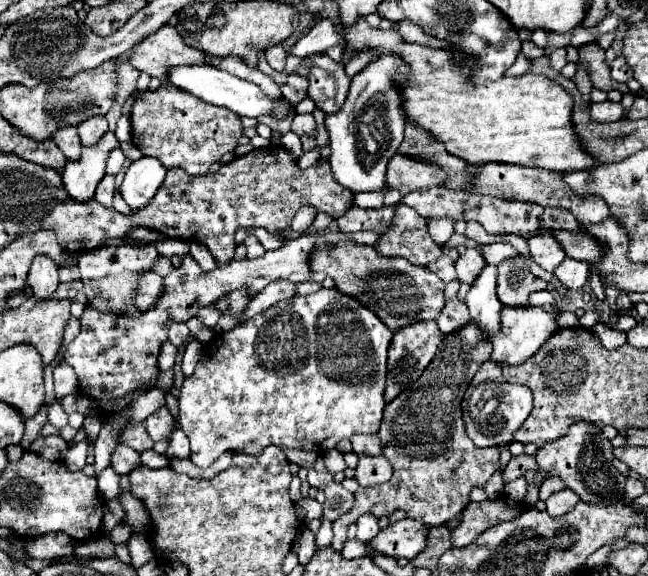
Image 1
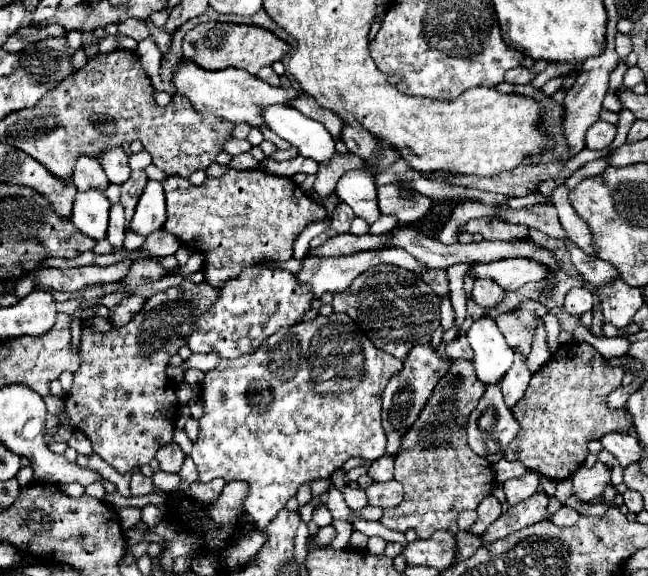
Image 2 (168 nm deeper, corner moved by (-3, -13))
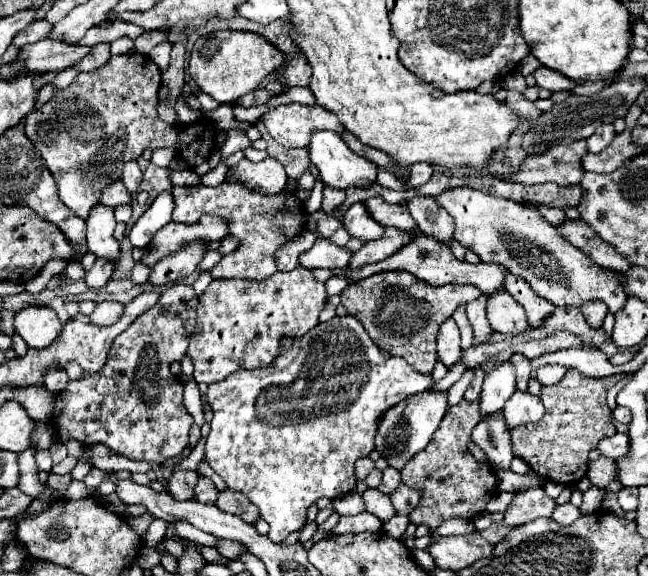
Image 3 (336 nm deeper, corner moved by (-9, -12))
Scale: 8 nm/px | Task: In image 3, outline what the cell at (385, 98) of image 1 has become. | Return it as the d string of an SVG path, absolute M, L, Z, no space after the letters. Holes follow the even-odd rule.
M364 202L352 204L342 224L352 234L352 238L360 238L364 242L376 240L384 234L384 228L374 218L368 218L368 210L364 210Z

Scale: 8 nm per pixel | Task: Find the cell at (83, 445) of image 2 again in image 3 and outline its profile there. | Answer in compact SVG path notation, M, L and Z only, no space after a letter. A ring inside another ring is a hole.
M94 444L94 446L88 446L86 448L86 454L90 458L90 462L100 468L100 470L128 470L128 472L148 472L148 470L154 470L158 474L158 480L162 480L162 472L160 472L160 466L162 464L148 464L148 462L134 462L134 460L128 460L120 454L114 454L110 448L102 446L102 444Z

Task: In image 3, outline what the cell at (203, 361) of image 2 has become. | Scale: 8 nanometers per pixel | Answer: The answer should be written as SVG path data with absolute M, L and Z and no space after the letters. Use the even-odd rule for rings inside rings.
M190 378L188 382L184 382L183 402L186 410L193 417L194 423L202 427L206 421L202 410L198 382L194 378Z

